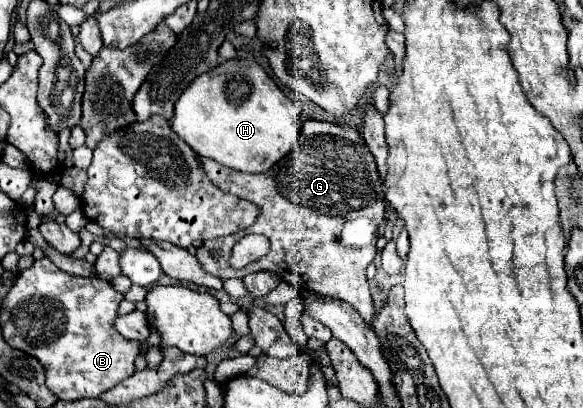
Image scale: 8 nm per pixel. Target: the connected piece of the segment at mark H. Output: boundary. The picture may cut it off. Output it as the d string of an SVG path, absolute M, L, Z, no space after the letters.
M227 60L197 76L175 102L173 132L199 156L241 172L265 172L287 156L303 122L302 102L291 100L255 60Z

